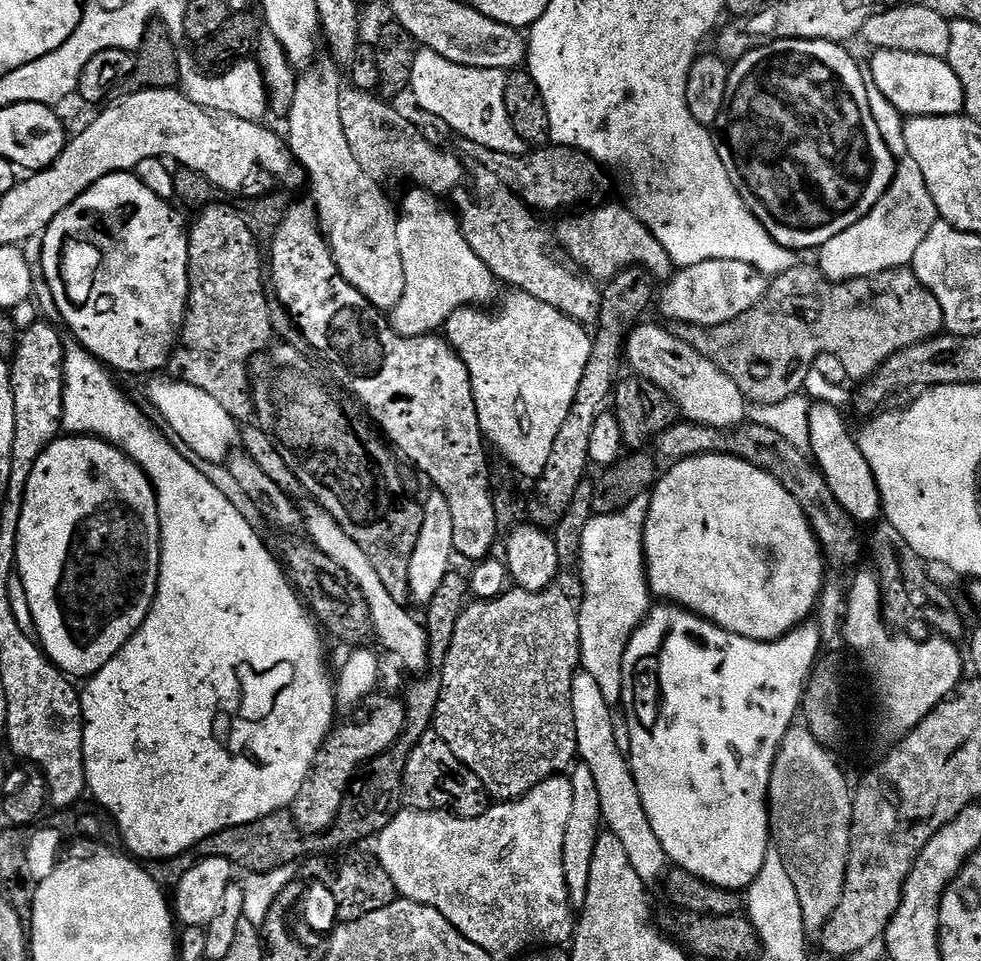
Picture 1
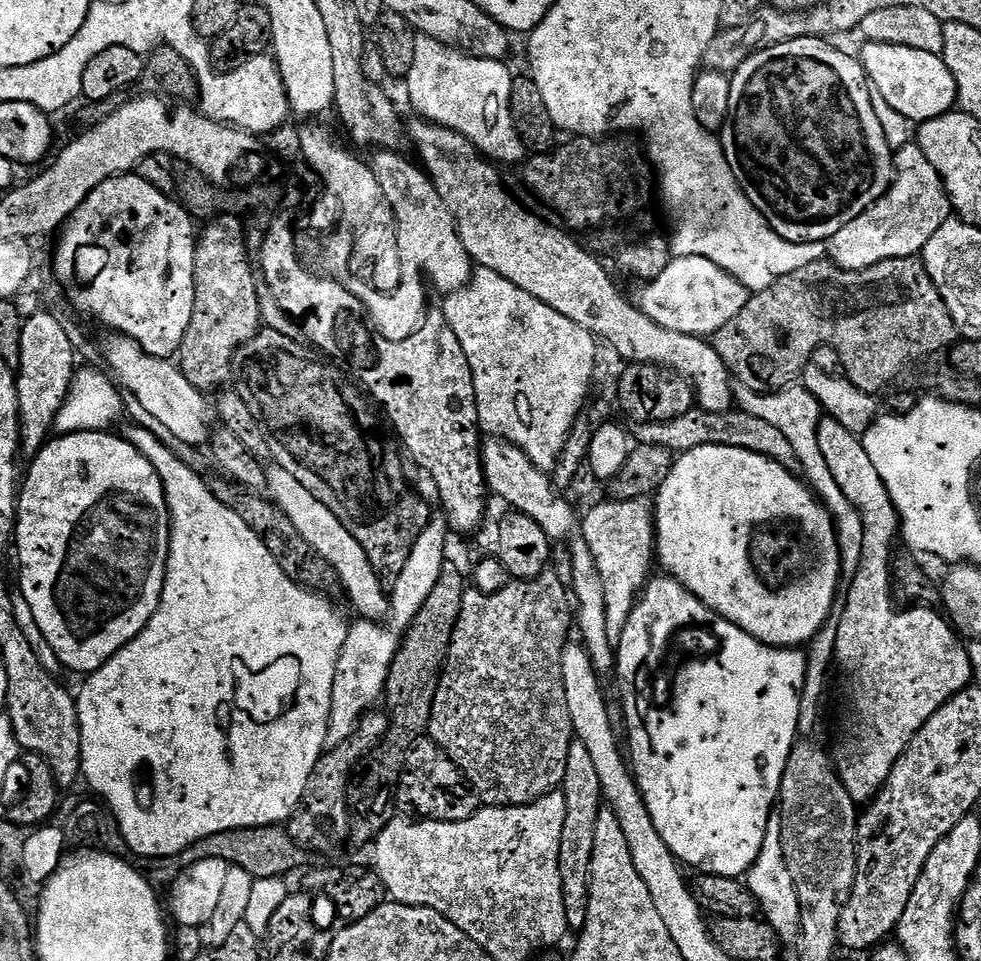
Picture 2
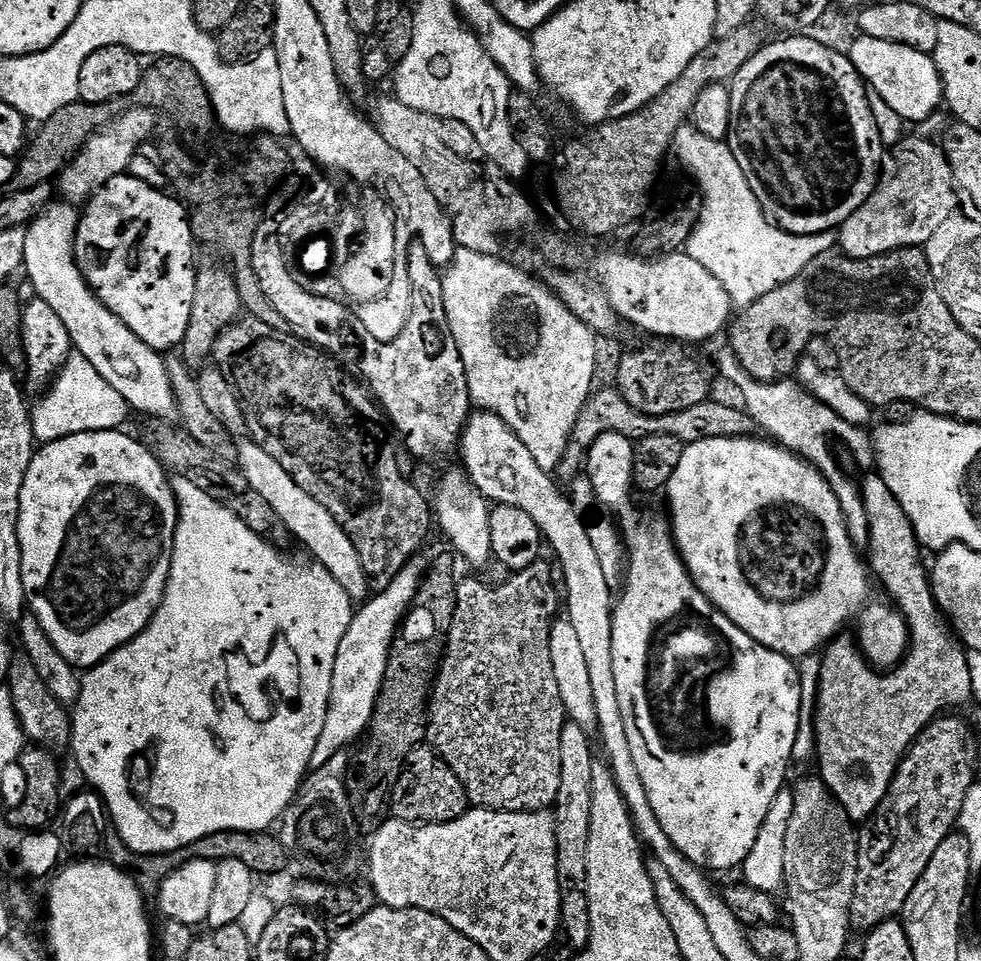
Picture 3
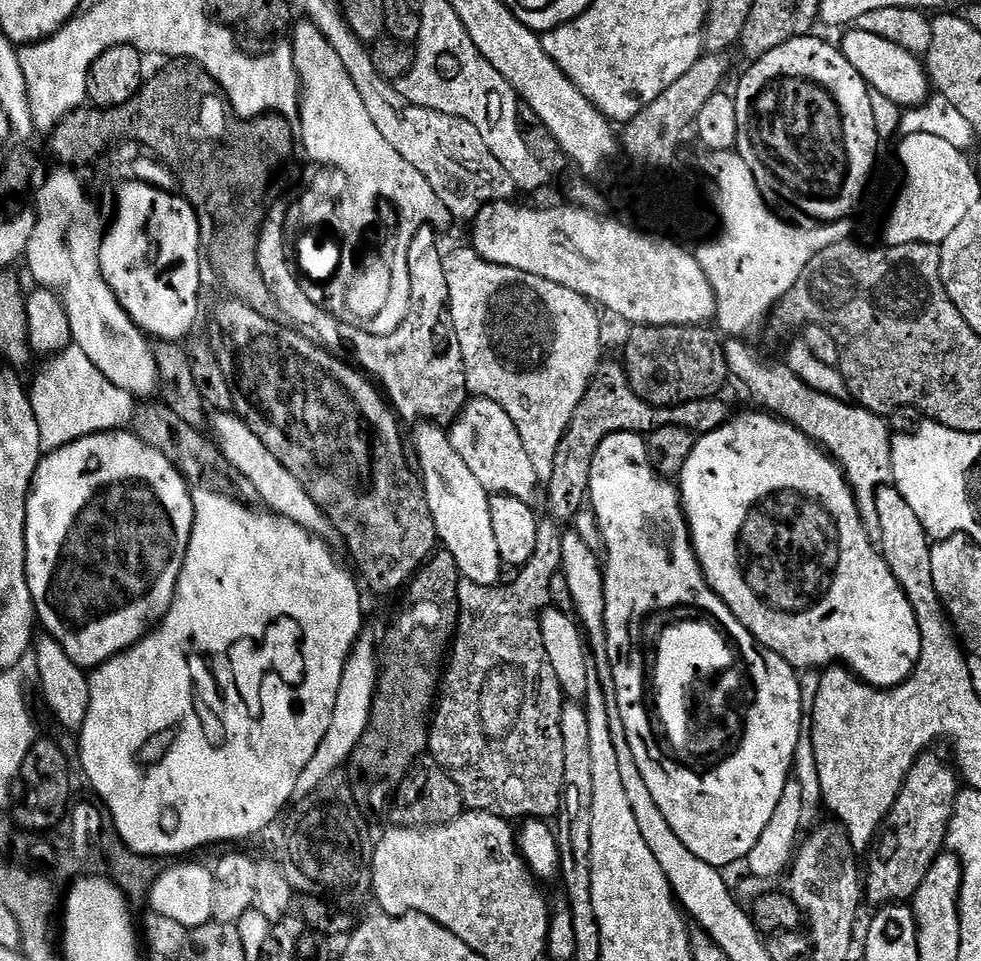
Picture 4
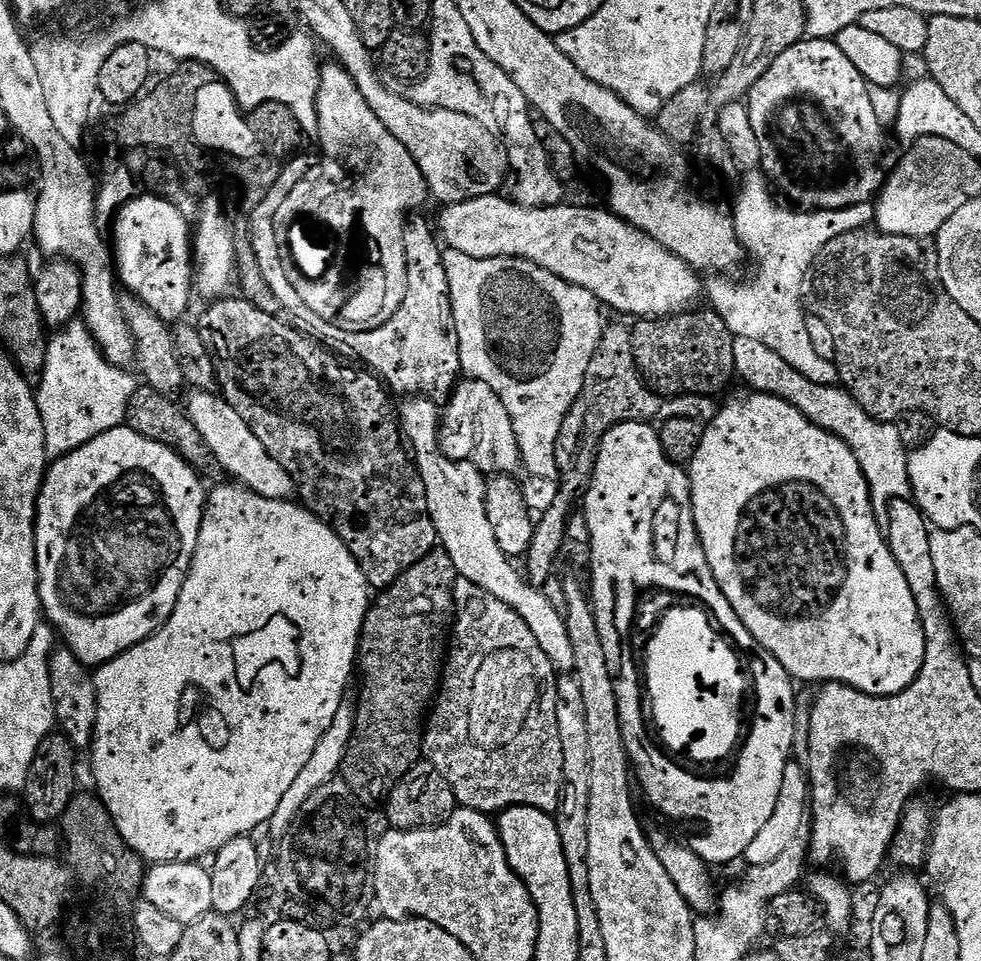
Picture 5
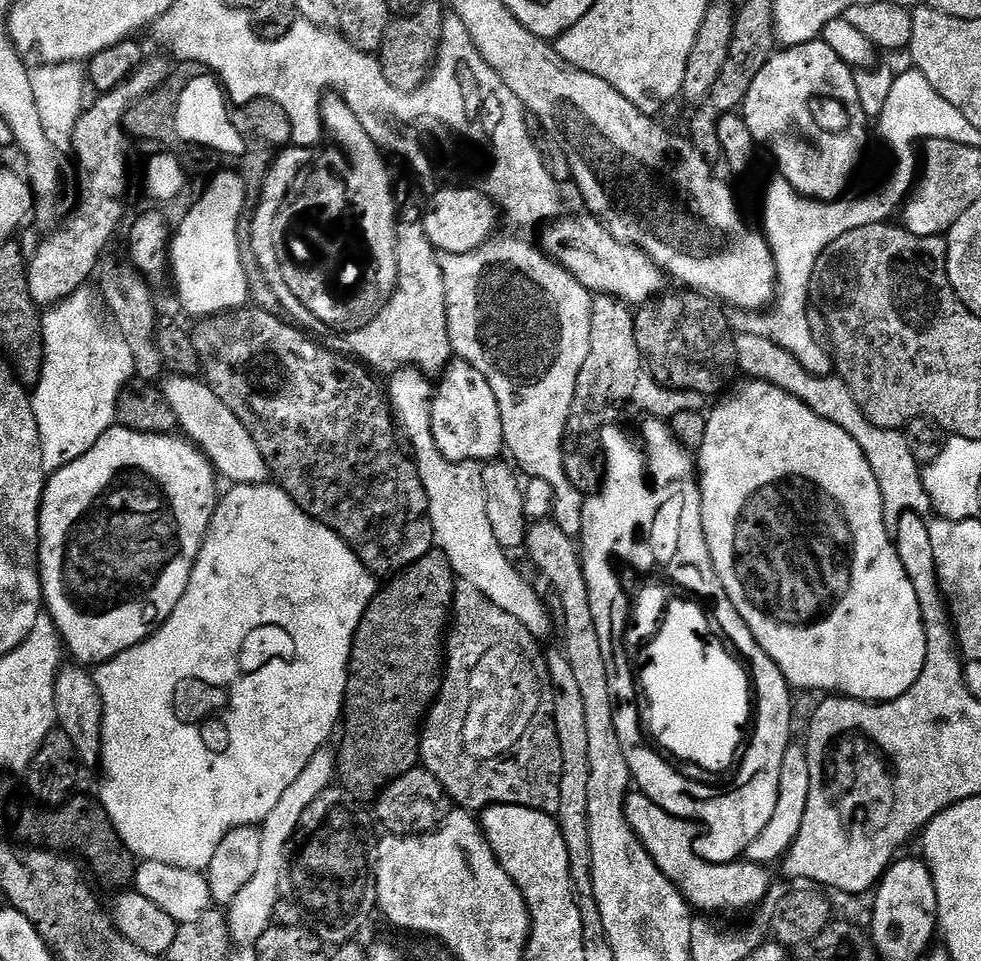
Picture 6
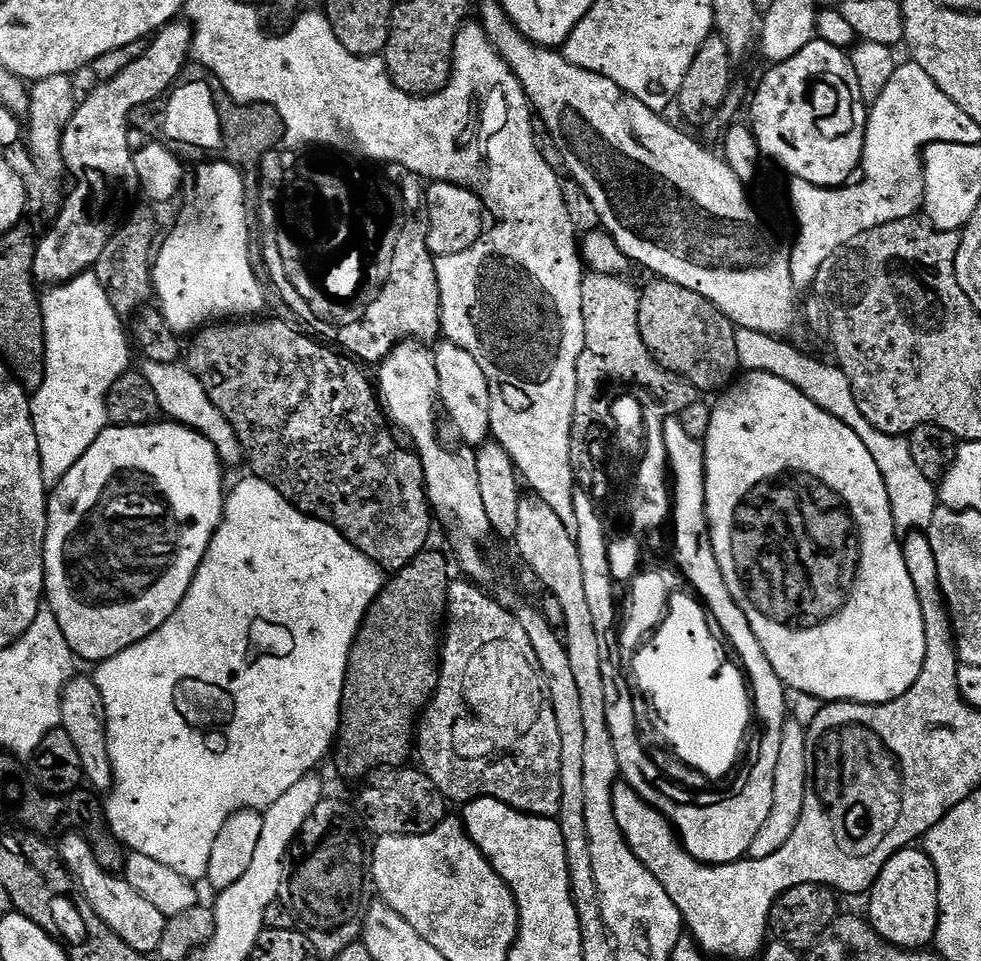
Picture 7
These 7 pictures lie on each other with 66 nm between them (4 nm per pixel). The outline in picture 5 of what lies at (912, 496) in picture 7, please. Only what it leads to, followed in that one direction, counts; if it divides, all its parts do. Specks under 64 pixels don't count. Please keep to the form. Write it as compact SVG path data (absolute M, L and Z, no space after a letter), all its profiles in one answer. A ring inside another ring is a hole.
M735 337L732 343L732 366L737 377L741 376L753 392L765 392L777 396L790 406L797 408L814 426L837 436L856 456L873 501L891 502L905 499L910 485L906 479L906 445L900 438L900 429L895 423L875 420L858 406L850 393L836 384L818 384L802 378L788 362L778 358L774 350L753 342L750 338Z

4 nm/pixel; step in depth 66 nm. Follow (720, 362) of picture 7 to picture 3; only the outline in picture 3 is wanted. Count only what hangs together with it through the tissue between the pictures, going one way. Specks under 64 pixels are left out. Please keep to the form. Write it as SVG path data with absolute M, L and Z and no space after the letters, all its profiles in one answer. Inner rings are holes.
M648 342L645 348L636 348L633 352L628 352L620 360L620 365L616 368L615 387L619 388L622 398L647 416L665 416L666 414L678 414L682 410L690 410L690 406L698 406L702 401L709 399L712 388L712 380L708 377L708 372L704 369L704 364L700 360L692 357L691 347L680 342Z

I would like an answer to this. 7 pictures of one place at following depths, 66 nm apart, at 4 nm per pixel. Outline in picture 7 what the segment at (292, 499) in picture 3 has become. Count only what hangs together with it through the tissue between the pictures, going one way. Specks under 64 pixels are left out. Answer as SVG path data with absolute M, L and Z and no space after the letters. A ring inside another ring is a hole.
M147 361L143 365L142 371L146 382L150 384L150 390L154 390L154 395L158 398L161 413L169 421L184 424L196 432L201 432L214 446L214 450L220 455L221 461L225 465L241 463L242 449L234 426L230 426L230 422L222 414L222 410L218 410L218 406L214 406L214 402L210 402L202 382L198 382L198 378L187 366L180 362L167 364L166 362Z

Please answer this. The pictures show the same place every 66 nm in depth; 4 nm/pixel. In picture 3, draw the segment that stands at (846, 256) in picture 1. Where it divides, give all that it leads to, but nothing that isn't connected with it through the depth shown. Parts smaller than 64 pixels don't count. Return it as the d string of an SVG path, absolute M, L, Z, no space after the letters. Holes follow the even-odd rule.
M910 136L891 145L884 157L884 177L877 183L875 192L849 220L840 225L838 248L845 256L865 260L899 248L927 245L934 230L938 230L938 226L957 211L958 189L943 147L920 136Z

